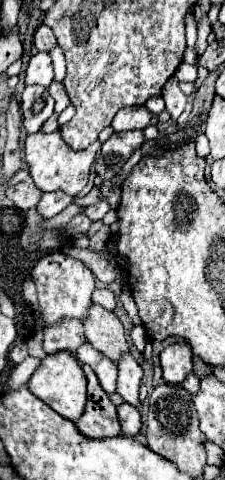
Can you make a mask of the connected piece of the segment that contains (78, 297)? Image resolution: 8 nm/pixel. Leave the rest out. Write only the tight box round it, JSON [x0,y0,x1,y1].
[31,252,95,324]

